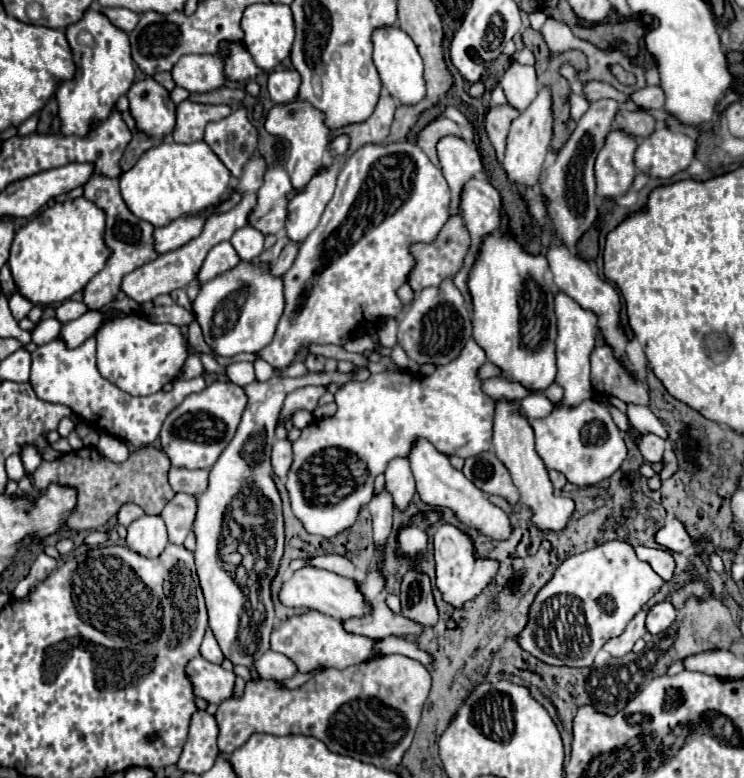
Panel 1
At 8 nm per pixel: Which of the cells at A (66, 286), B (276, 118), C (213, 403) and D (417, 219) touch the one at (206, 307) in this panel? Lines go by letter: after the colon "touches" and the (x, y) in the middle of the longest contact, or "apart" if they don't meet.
A: apart
B: apart
C: apart
D: touches (279, 317)

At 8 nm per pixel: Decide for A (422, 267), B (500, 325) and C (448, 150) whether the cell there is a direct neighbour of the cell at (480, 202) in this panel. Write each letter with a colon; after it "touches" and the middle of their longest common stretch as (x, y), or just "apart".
A: touches (469, 245)
B: touches (473, 262)
C: touches (461, 191)

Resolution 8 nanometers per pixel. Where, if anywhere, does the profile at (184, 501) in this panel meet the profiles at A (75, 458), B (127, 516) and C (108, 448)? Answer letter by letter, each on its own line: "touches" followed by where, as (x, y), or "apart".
A: touches (167, 502)
B: apart
C: apart

